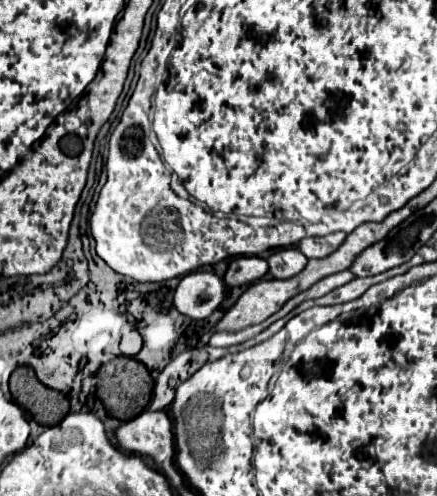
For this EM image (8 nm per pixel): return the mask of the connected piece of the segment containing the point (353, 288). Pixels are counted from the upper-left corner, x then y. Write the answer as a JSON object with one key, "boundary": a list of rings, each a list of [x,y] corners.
{"boundary":[[[395,268],[383,272],[383,274],[377,274],[377,276],[369,276],[369,278],[355,278],[353,282],[347,282],[343,286],[339,286],[337,290],[325,294],[323,298],[317,298],[317,300],[305,300],[303,304],[299,304],[291,314],[297,314],[297,312],[303,312],[311,306],[317,306],[317,304],[323,304],[323,306],[331,306],[331,304],[341,304],[341,302],[349,302],[349,300],[355,300],[359,298],[367,288],[371,288],[373,284],[377,282],[383,282],[387,278],[395,276]]]}

